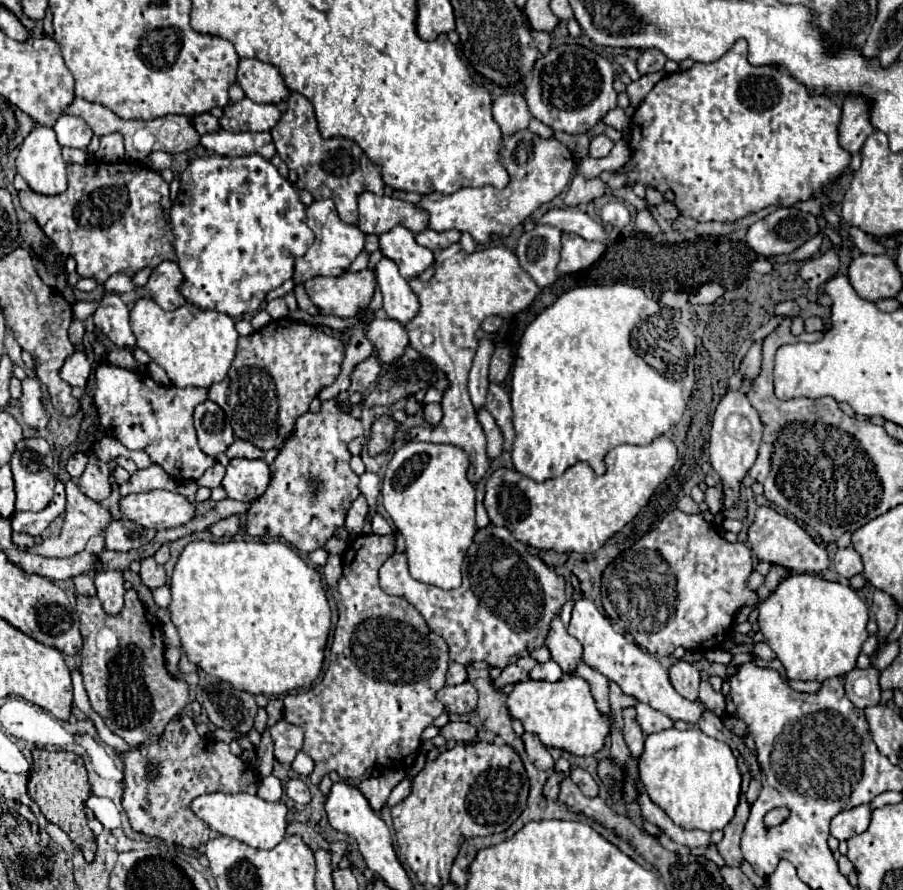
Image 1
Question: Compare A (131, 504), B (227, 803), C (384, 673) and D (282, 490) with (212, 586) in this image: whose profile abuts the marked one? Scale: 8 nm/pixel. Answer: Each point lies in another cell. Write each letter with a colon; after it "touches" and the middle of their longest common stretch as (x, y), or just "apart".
A: apart
B: apart
C: touches (298, 690)
D: touches (265, 539)

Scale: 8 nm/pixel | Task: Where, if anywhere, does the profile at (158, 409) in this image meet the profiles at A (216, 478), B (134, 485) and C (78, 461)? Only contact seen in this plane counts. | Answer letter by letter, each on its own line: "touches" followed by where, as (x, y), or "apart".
A: touches (206, 470)
B: touches (166, 472)
C: apart

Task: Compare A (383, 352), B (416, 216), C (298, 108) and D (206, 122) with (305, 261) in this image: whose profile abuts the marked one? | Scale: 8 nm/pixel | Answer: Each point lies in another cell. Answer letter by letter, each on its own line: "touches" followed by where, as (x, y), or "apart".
A: apart
B: touches (360, 230)
C: touches (336, 209)
D: apart

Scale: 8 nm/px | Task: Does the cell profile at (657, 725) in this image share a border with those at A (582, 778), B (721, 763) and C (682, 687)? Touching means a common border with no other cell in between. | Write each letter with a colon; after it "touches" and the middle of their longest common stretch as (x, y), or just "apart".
A: apart
B: touches (659, 731)
C: apart

